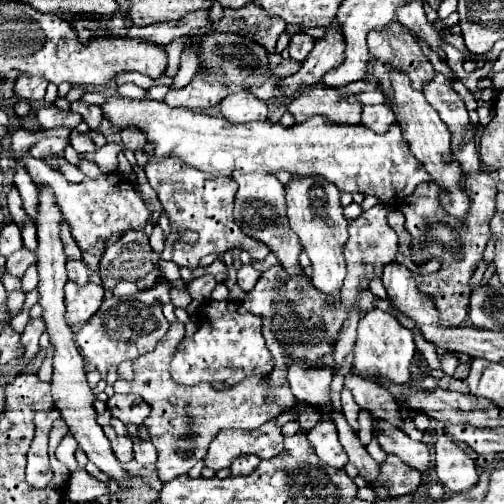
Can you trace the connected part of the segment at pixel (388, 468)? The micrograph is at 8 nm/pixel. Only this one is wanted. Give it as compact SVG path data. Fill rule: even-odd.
M388 456L384 464L380 464L380 480L388 486L388 490L394 496L412 494L420 486L420 472L412 470L408 464L404 464L398 456Z

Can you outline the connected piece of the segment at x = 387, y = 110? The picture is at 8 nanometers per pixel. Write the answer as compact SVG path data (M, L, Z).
M388 104L378 106L364 106L362 112L362 124L378 134L384 134L392 124L396 122L396 116Z

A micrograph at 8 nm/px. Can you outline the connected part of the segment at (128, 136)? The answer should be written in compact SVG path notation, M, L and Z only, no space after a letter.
M122 130L122 142L124 142L124 148L130 148L130 150L142 150L144 144L146 144L146 138L144 134L140 134L140 130Z

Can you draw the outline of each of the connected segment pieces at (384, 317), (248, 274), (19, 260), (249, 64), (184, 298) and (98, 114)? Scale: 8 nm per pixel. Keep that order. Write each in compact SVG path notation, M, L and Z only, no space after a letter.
M370 310L360 318L358 324L358 340L354 346L354 372L368 372L374 376L380 376L384 380L390 380L394 384L406 384L410 382L410 362L414 358L416 344L410 330L398 324L398 320L390 312L382 310Z
M246 264L238 270L238 286L244 290L244 292L250 292L254 288L254 284L258 282L260 278L260 272L256 272L252 268L252 264Z
M20 248L18 252L14 252L14 254L8 258L6 270L8 270L8 274L22 278L24 272L26 272L26 268L28 268L30 264L34 264L34 262L36 262L36 254L34 254L32 250L28 250L28 248Z
M208 32L202 38L202 52L200 52L200 66L206 68L206 76L194 76L194 80L182 88L172 90L164 96L164 102L168 106L184 106L190 110L204 110L220 104L228 94L234 94L238 90L250 90L260 100L270 100L278 96L278 78L266 76L268 72L268 54L266 50L252 42L246 36L230 34L230 32Z
M170 286L170 302L174 304L174 306L180 306L180 308L186 308L188 304L190 304L190 294L188 294L188 290L180 290L180 288L174 288L174 286Z
M78 100L78 102L72 102L70 108L72 108L74 112L78 112L90 128L98 128L98 124L102 122L102 110L100 110L100 106L84 104L82 100Z

